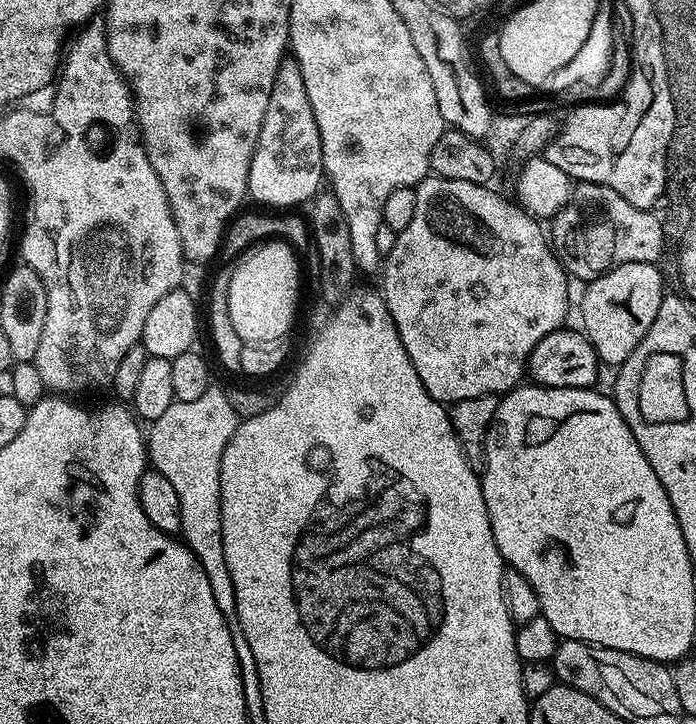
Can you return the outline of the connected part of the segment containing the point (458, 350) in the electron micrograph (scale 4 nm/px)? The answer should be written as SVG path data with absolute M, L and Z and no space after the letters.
M435 174L425 176L415 187L418 206L414 210L414 218L410 221L410 226L406 226L406 230L397 232L394 250L390 250L390 254L382 260L382 273L384 272L382 295L394 318L394 326L402 338L402 346L406 346L406 354L410 354L410 362L414 362L414 370L418 370L418 378L422 378L422 386L426 386L430 398L445 406L457 404L466 398L500 396L505 392L511 392L525 379L528 359L534 346L538 346L538 342L542 342L546 334L565 327L567 321L564 319L568 316L570 277L565 272L560 257L556 255L545 229L544 232L540 229L543 228L541 221L525 212L519 203L499 196L494 189L495 187L474 182L447 180Z

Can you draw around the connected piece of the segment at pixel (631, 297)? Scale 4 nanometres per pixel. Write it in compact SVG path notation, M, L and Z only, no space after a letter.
M630 262L603 272L585 287L588 289L580 300L580 320L584 323L582 331L594 346L601 365L624 364L638 342L646 338L646 330L650 330L654 323L658 306L662 306L666 295L663 278L656 264Z

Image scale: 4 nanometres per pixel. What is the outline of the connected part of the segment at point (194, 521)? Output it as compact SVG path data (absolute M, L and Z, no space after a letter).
M213 386L194 402L176 400L165 410L162 418L151 421L146 432L146 449L152 459L151 467L161 472L174 485L178 493L178 506L182 510L180 532L188 549L196 556L196 561L206 570L210 590L214 590L214 602L230 626L230 638L234 638L234 654L238 654L238 666L242 674L242 690L252 692L260 684L252 684L252 672L258 672L254 666L254 654L242 626L238 622L238 610L234 598L234 582L230 578L230 566L226 566L226 550L222 546L222 514L220 513L220 467L226 442L234 434L238 423L233 407L227 402L227 394Z

